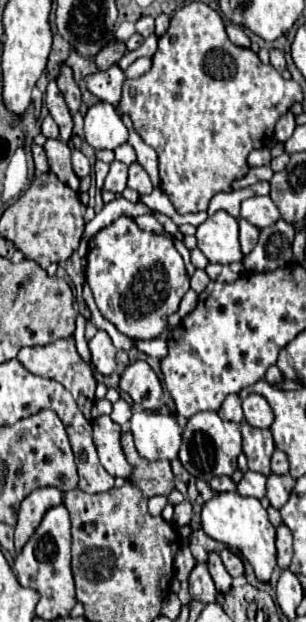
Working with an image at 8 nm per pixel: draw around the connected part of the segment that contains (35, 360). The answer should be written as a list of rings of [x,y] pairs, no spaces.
[[[67,338],[67,340],[59,340],[59,342],[53,342],[53,344],[47,344],[47,346],[31,346],[31,348],[21,348],[19,354],[17,354],[17,360],[33,374],[37,376],[45,376],[45,378],[51,378],[51,380],[57,380],[61,382],[75,398],[79,410],[91,420],[91,406],[95,402],[95,378],[93,378],[93,372],[91,368],[79,358],[77,350],[75,350],[75,340],[73,338]]]

